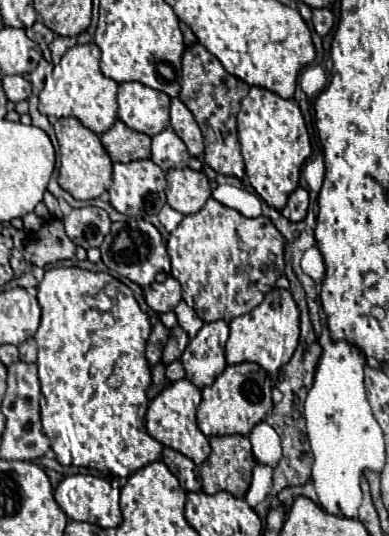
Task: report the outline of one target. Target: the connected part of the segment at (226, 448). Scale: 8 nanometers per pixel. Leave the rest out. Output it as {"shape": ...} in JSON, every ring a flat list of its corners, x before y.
{"shape":[[216,435,216,437,210,437,210,447,212,447,212,453,202,463,202,469,200,469,202,491,208,495,214,495,218,491,228,491,234,497,244,497,244,493,250,487,252,469,256,463,248,437,244,437,244,435,224,435,224,437]]}

